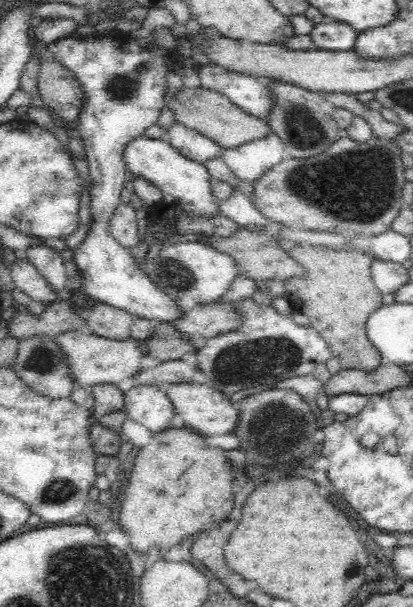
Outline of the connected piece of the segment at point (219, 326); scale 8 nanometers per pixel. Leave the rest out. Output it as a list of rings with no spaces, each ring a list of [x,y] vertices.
[[[234,303],[196,305],[193,309],[185,311],[179,319],[165,322],[175,326],[183,340],[199,348],[205,340],[219,333],[227,333],[239,325],[239,316],[234,305]]]

